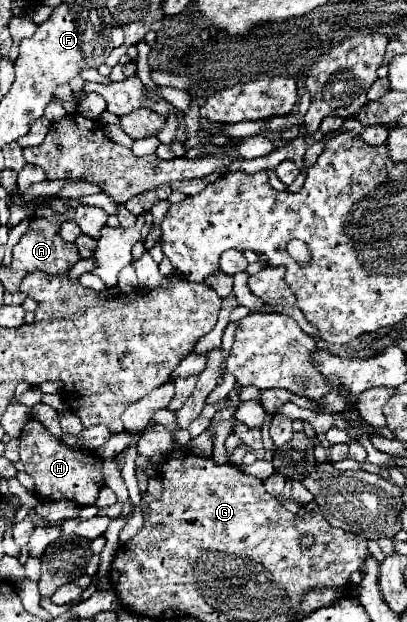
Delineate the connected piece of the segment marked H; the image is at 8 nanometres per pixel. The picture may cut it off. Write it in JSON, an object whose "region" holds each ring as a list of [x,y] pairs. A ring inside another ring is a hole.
{"region":[[[31,418],[21,432],[19,438],[19,454],[25,466],[25,472],[35,480],[35,492],[43,500],[71,500],[79,502],[79,506],[93,506],[101,488],[105,486],[103,480],[103,460],[97,458],[91,450],[73,450],[65,446],[61,440],[55,440],[39,420]]]}

